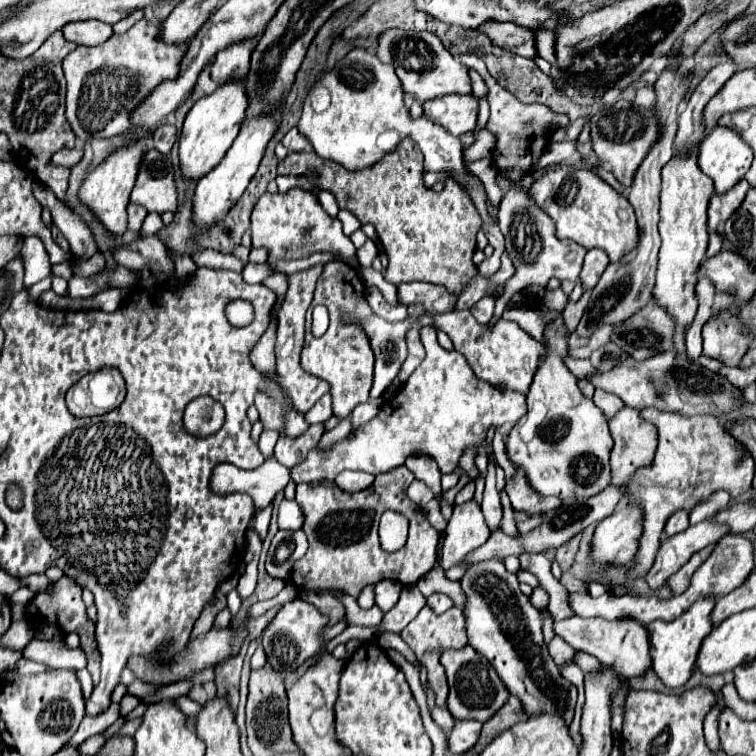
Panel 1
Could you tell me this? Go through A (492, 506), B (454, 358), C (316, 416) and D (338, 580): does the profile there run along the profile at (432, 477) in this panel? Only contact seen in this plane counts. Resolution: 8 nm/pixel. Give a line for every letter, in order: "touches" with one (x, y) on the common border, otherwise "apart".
A: apart
B: touches (428, 457)
C: apart
D: touches (410, 471)

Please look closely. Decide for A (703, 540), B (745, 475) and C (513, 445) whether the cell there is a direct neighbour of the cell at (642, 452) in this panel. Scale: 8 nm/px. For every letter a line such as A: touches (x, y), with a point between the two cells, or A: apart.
A: apart
B: touches (656, 444)
C: touches (610, 450)

